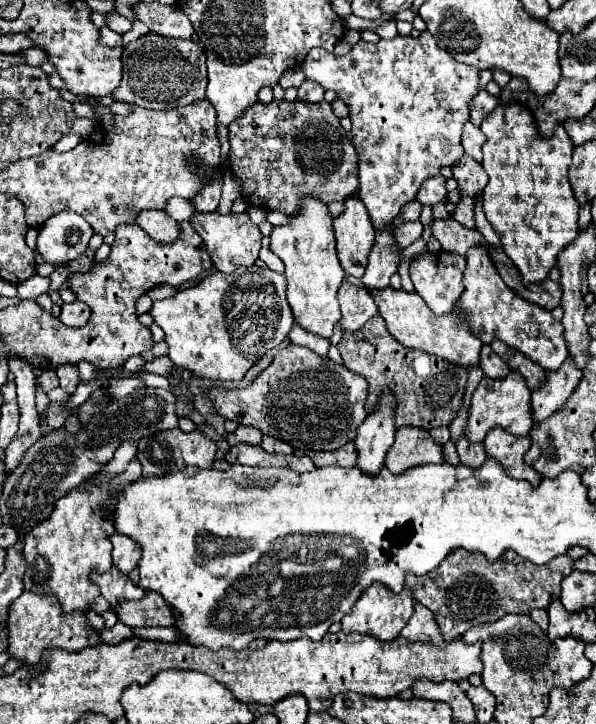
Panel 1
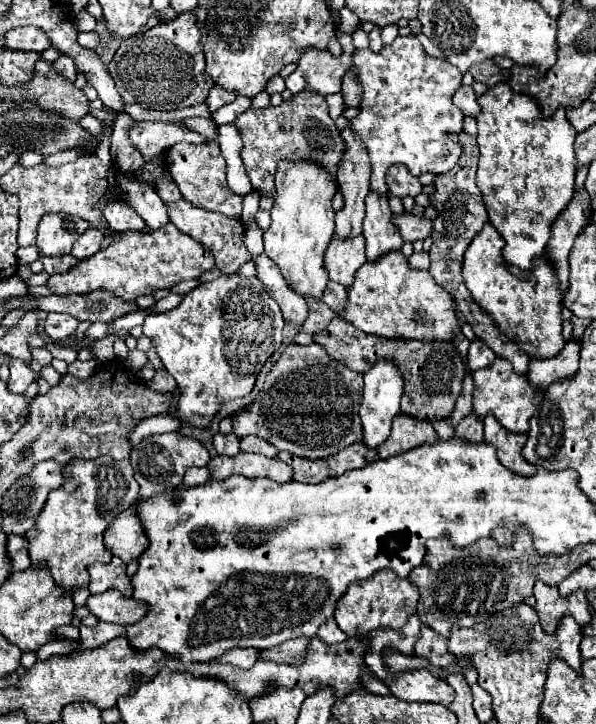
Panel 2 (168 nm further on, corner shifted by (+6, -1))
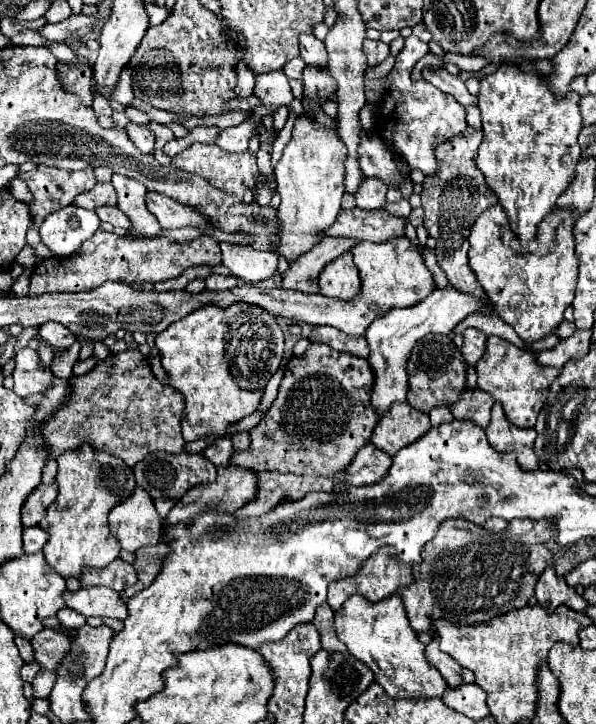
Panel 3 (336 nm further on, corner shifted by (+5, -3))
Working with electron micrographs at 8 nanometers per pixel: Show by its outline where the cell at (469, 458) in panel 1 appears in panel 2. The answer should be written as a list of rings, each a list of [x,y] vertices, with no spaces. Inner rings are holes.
[[[469,414],[461,420],[459,426],[455,426],[455,438],[471,444],[483,442],[483,424],[475,418],[475,414]]]

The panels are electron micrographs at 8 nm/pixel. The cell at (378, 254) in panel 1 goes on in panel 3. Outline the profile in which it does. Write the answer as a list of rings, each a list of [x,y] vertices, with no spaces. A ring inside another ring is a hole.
[[[364,178],[354,194],[356,206],[362,210],[378,210],[386,202],[386,184],[380,178]]]

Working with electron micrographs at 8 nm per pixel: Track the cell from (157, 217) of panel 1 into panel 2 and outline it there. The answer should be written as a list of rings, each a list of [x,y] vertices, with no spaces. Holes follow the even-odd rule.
[[[113,200],[113,202],[109,202],[105,206],[105,218],[109,222],[109,230],[111,232],[143,230],[147,226],[145,220],[129,204],[121,204],[117,200]]]

